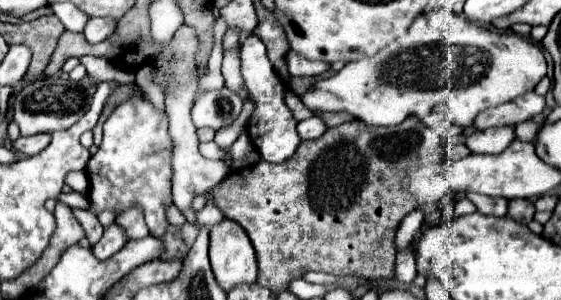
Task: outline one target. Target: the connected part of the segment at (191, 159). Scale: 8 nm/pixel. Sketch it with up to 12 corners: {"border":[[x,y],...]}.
{"border":[[196,38],[170,42],[166,114],[172,138],[172,200],[196,224],[190,202],[226,178],[224,160],[198,152],[190,120],[198,80]]}

